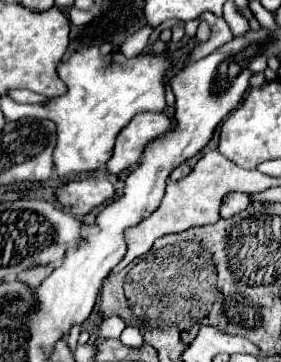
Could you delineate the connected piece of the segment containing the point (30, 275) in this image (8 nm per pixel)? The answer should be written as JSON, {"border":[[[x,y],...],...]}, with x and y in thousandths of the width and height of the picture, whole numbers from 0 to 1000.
{"border":[[[153,732],[153,738],[117,738],[117,743],[96,743],[96,749],[82,749],[82,754],[68,754],[68,776],[75,782],[89,782],[89,787],[103,787],[103,793],[132,793],[181,749],[189,749],[196,738],[189,732]]]}

